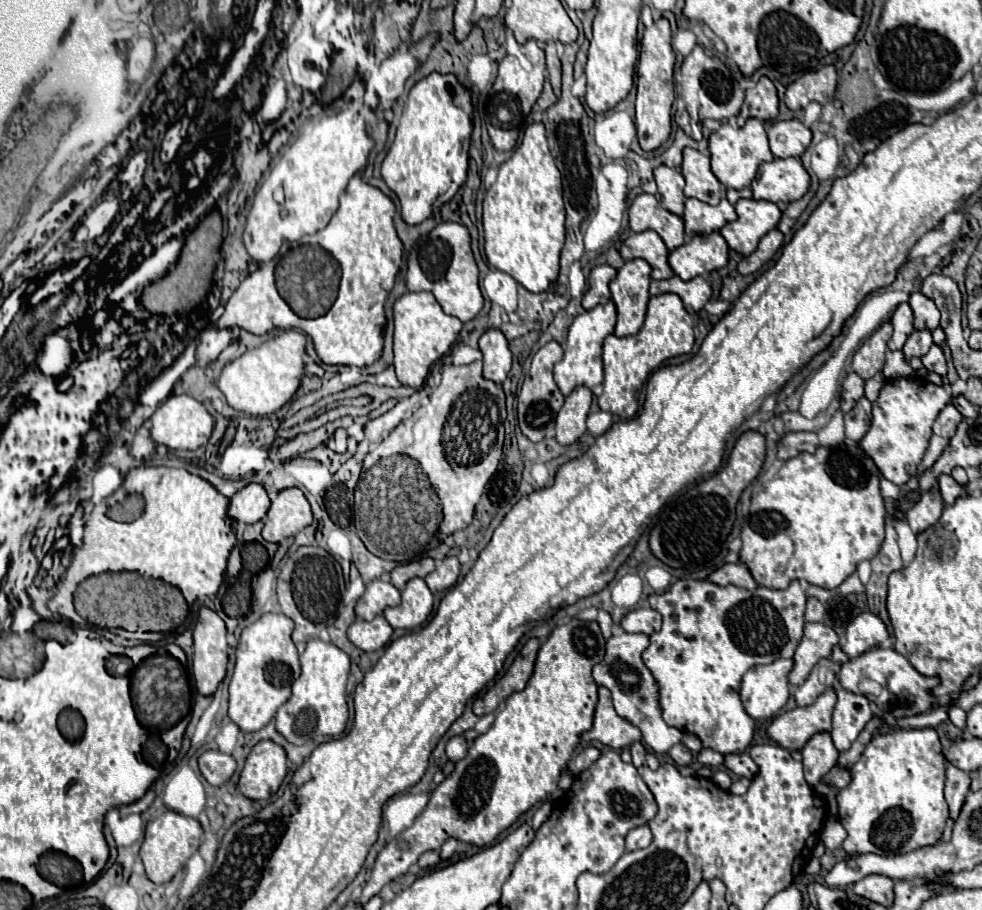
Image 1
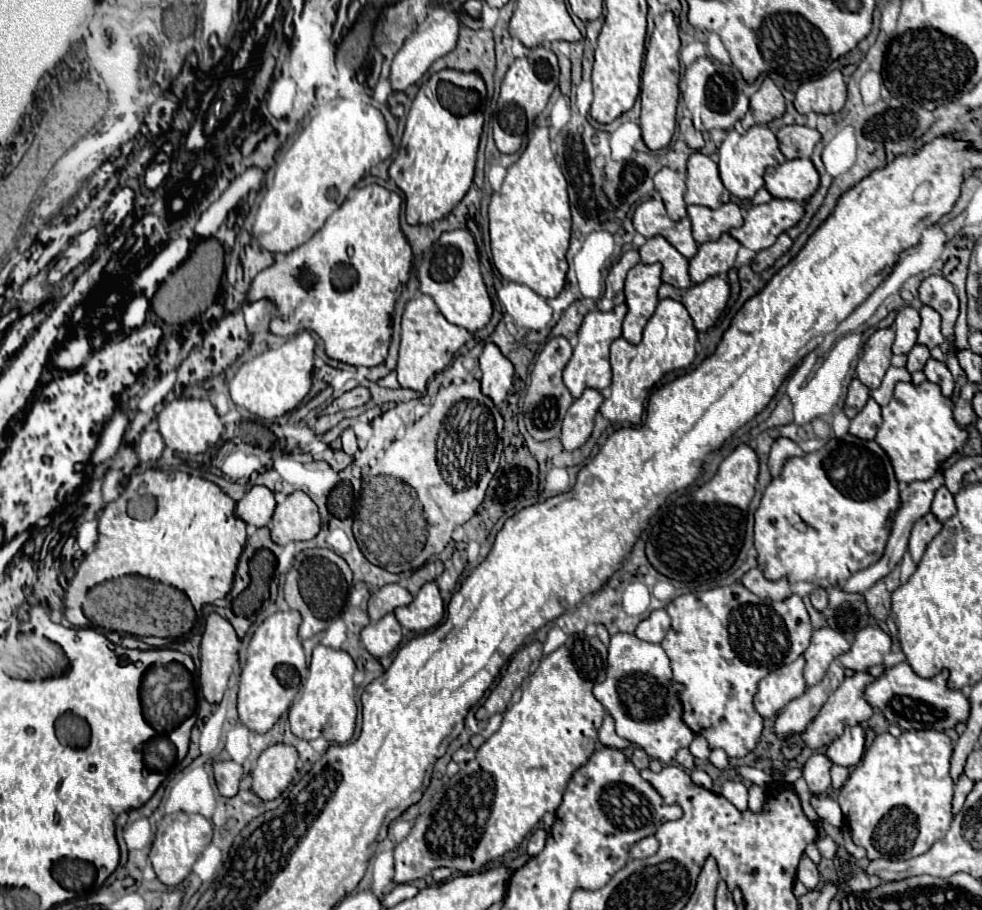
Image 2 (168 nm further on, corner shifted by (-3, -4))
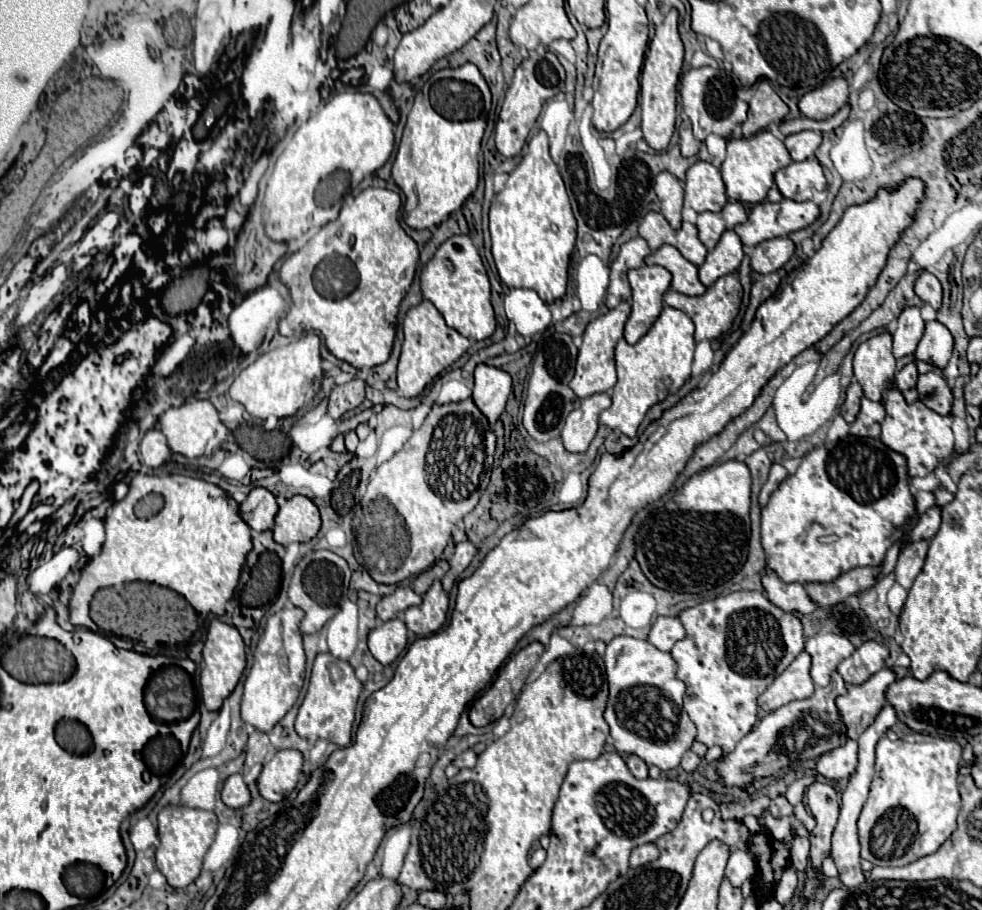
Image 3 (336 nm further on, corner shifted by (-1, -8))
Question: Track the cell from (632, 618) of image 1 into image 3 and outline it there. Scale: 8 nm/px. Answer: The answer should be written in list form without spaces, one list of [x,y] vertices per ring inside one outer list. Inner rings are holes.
[[[659,616],[657,622],[653,624],[647,640],[649,640],[655,648],[669,652],[675,642],[683,640],[683,636],[687,636],[687,632],[685,632],[683,624],[681,624],[677,618]]]

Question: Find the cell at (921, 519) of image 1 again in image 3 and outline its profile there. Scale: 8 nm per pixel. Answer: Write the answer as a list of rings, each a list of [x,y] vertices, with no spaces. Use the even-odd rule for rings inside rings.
[[[919,540],[919,542],[913,542],[907,548],[903,548],[903,552],[899,554],[899,560],[897,560],[897,566],[895,566],[895,580],[905,590],[911,588],[917,574],[921,572],[925,556],[927,556],[927,548],[929,548],[929,542]]]

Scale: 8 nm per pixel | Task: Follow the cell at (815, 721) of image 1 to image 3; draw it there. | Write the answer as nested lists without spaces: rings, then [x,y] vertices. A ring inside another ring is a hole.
[[[885,666],[865,684],[851,686],[845,696],[837,698],[837,708],[841,712],[843,722],[847,724],[847,734],[851,740],[857,740],[859,734],[873,724],[879,710],[887,704],[885,692],[895,680],[895,672]]]

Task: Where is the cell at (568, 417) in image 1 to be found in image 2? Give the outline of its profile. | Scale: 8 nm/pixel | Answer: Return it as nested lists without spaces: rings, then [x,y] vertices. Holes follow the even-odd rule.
[[[587,388],[583,396],[571,404],[561,428],[561,444],[565,450],[577,450],[587,442],[601,402],[603,402],[603,396],[597,390]]]

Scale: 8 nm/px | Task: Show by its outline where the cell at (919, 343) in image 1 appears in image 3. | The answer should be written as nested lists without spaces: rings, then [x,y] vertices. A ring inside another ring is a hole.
[[[911,362],[911,364],[907,364],[903,370],[899,370],[897,374],[895,374],[895,388],[899,390],[899,392],[907,392],[907,390],[911,390],[911,388],[915,388],[915,384],[917,384],[917,366]]]

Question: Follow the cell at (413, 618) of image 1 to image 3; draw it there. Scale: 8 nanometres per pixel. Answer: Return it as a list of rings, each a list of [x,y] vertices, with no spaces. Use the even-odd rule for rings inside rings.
[[[435,580],[433,586],[423,594],[423,602],[419,606],[411,606],[403,612],[403,620],[409,630],[417,636],[429,636],[437,632],[447,620],[449,598],[441,588],[441,582]]]

